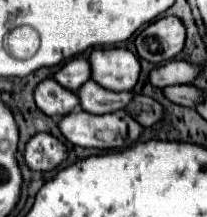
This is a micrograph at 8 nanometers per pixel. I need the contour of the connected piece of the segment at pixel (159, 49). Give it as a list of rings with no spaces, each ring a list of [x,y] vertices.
[[[161,17],[135,37],[137,55],[149,63],[165,63],[175,57],[185,43],[185,27],[177,17]]]

